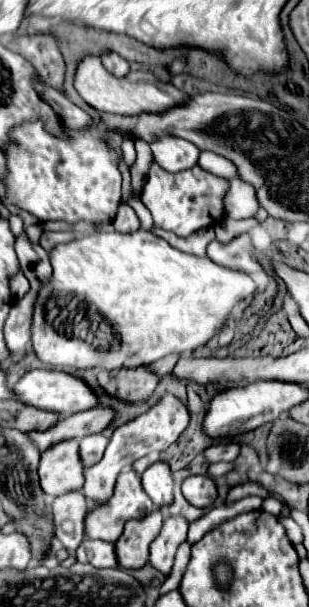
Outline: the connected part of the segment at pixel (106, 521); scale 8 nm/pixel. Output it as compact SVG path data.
M125 469L117 477L115 493L107 501L107 505L97 505L89 507L87 517L85 517L85 535L87 539L103 539L103 541L117 541L123 533L123 525L127 519L143 519L153 511L153 503L149 501L147 493L141 487L141 477L133 469Z

